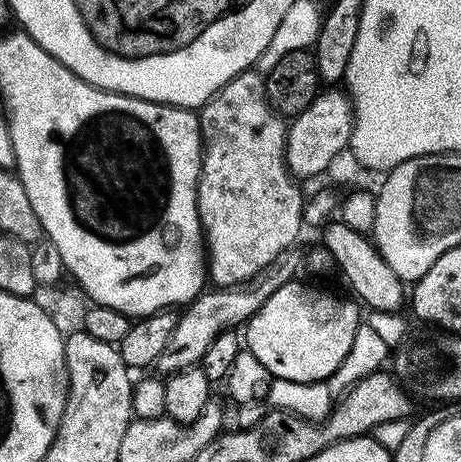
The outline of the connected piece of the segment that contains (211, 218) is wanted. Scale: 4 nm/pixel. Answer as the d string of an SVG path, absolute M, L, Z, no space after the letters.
M251 68L224 84L200 107L202 170L198 174L198 219L204 231L208 278L215 287L229 288L250 282L286 250L304 230L304 194L286 166L287 123L266 99L266 83Z

